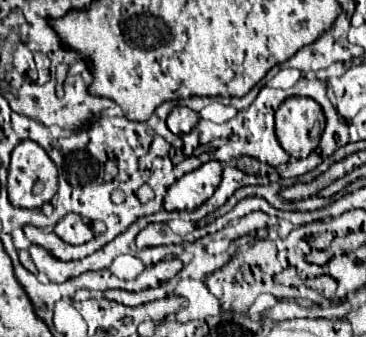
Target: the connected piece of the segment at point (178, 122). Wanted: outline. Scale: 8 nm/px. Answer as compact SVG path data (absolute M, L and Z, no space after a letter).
M174 107L168 115L168 129L174 133L174 135L184 135L184 133L190 133L194 129L194 125L198 123L200 115L188 107Z

